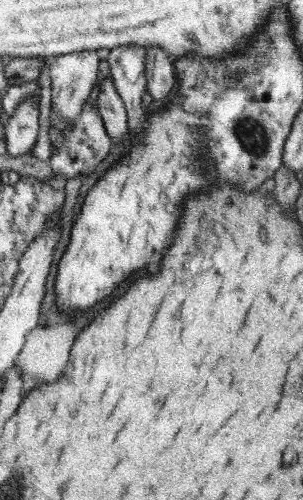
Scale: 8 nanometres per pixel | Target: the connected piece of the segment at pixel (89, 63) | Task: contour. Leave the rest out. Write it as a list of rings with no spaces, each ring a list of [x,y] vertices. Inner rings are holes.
[[[87,49],[66,53],[65,55],[55,57],[53,63],[48,67],[51,112],[60,117],[60,125],[63,125],[63,128],[70,128],[72,119],[77,117],[77,114],[81,111],[83,102],[88,99],[91,88],[95,83],[95,77],[97,77],[97,65],[99,65],[101,54],[99,51]]]

